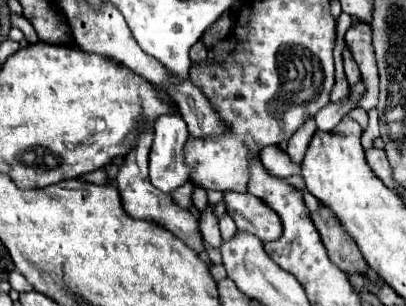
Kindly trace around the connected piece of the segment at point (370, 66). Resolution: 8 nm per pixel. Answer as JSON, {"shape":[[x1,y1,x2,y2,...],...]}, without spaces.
{"shape":[[352,24,350,30,346,32,344,40,346,40,346,44,352,48,354,60,358,62,362,80,366,84,366,92,362,95,358,107,366,111,376,108,379,97,379,76,376,58,374,58,374,46,372,46,372,28,370,28,368,24]]}

